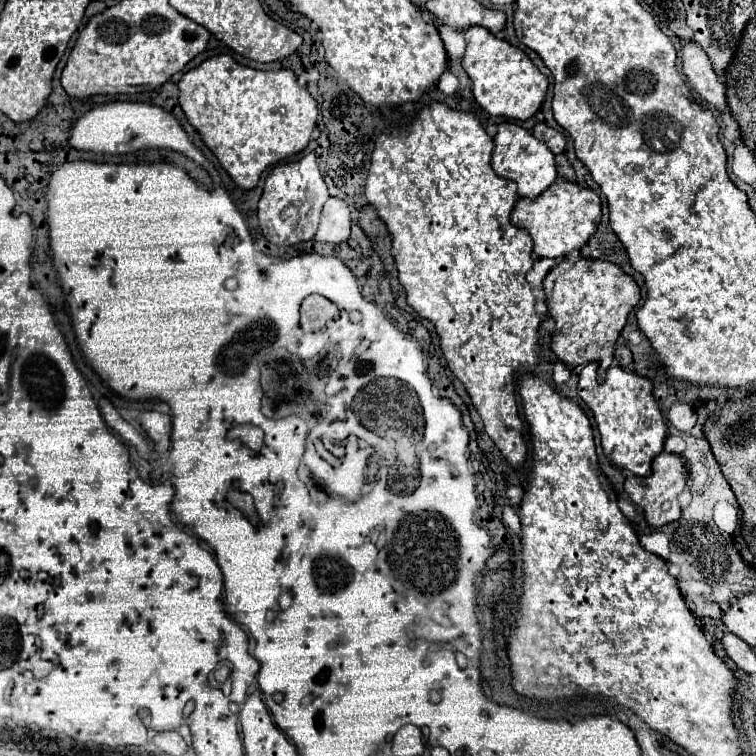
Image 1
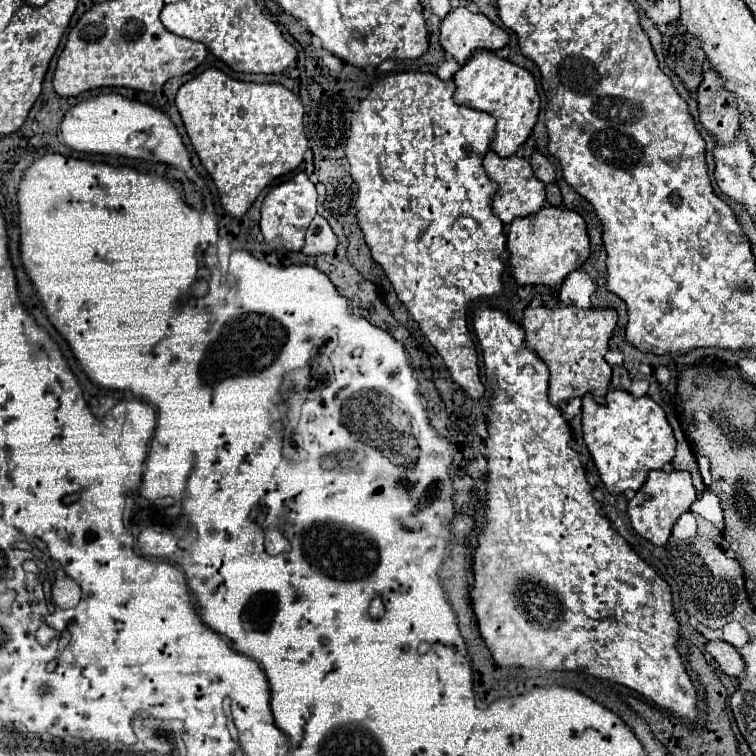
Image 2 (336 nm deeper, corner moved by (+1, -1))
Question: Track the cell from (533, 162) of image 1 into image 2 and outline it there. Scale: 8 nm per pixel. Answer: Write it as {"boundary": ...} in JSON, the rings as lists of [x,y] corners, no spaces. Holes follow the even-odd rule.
{"boundary":[[[489,150],[483,160],[483,168],[489,174],[489,178],[497,184],[497,192],[491,198],[491,210],[503,224],[511,224],[513,218],[525,218],[525,216],[537,214],[543,208],[545,186],[541,180],[533,176],[531,164],[525,158],[519,158],[519,156],[501,158],[493,150]]]}

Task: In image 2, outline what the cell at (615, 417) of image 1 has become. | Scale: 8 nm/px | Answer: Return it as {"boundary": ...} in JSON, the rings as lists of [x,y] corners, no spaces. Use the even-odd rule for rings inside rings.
{"boundary":[[[609,390],[607,394],[607,402],[605,404],[597,404],[593,400],[591,394],[587,394],[583,398],[583,412],[581,412],[581,424],[583,424],[583,440],[595,460],[597,472],[605,484],[605,488],[609,490],[609,494],[623,494],[625,490],[633,490],[637,492],[643,482],[647,480],[651,470],[661,470],[665,464],[669,464],[675,456],[675,436],[673,430],[665,418],[663,408],[653,402],[649,396],[643,398],[635,398],[629,392],[623,390]]]}

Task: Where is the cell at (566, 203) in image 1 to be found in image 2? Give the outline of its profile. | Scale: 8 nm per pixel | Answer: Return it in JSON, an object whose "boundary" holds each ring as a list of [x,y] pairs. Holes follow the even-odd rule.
{"boundary":[[[543,206],[535,216],[515,218],[509,226],[507,236],[509,264],[513,268],[513,278],[519,286],[549,286],[559,288],[567,274],[579,270],[589,258],[589,238],[585,230],[585,220],[571,210]]]}

